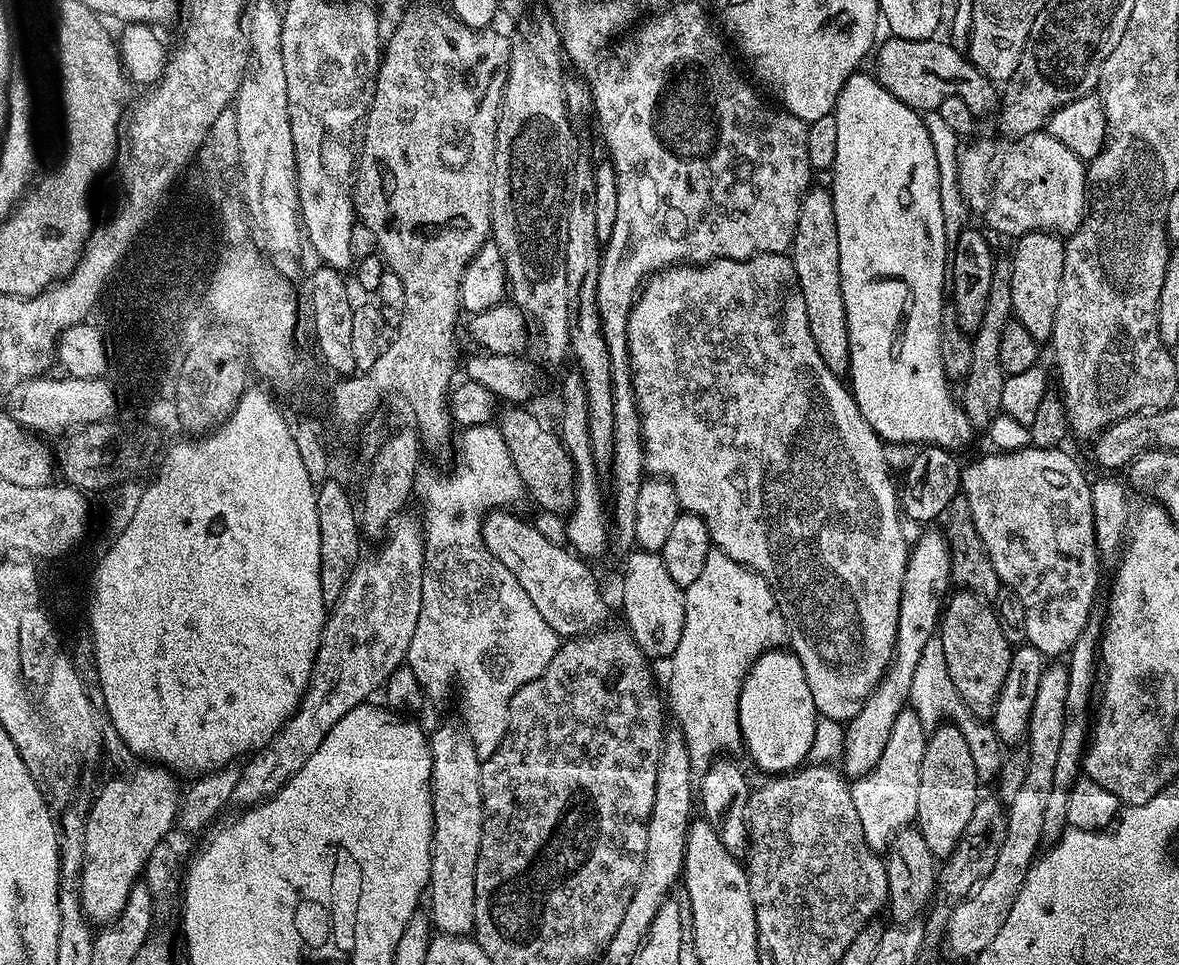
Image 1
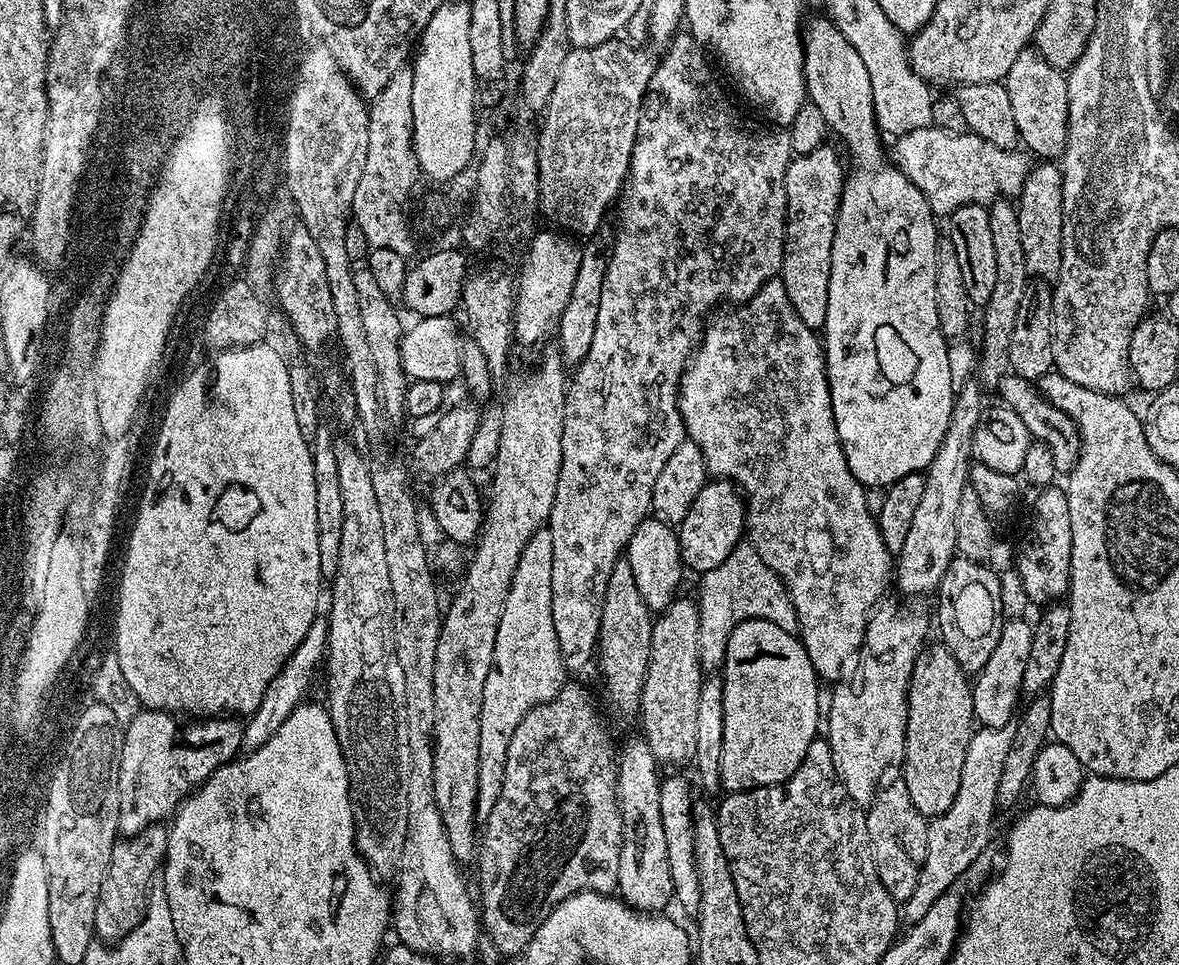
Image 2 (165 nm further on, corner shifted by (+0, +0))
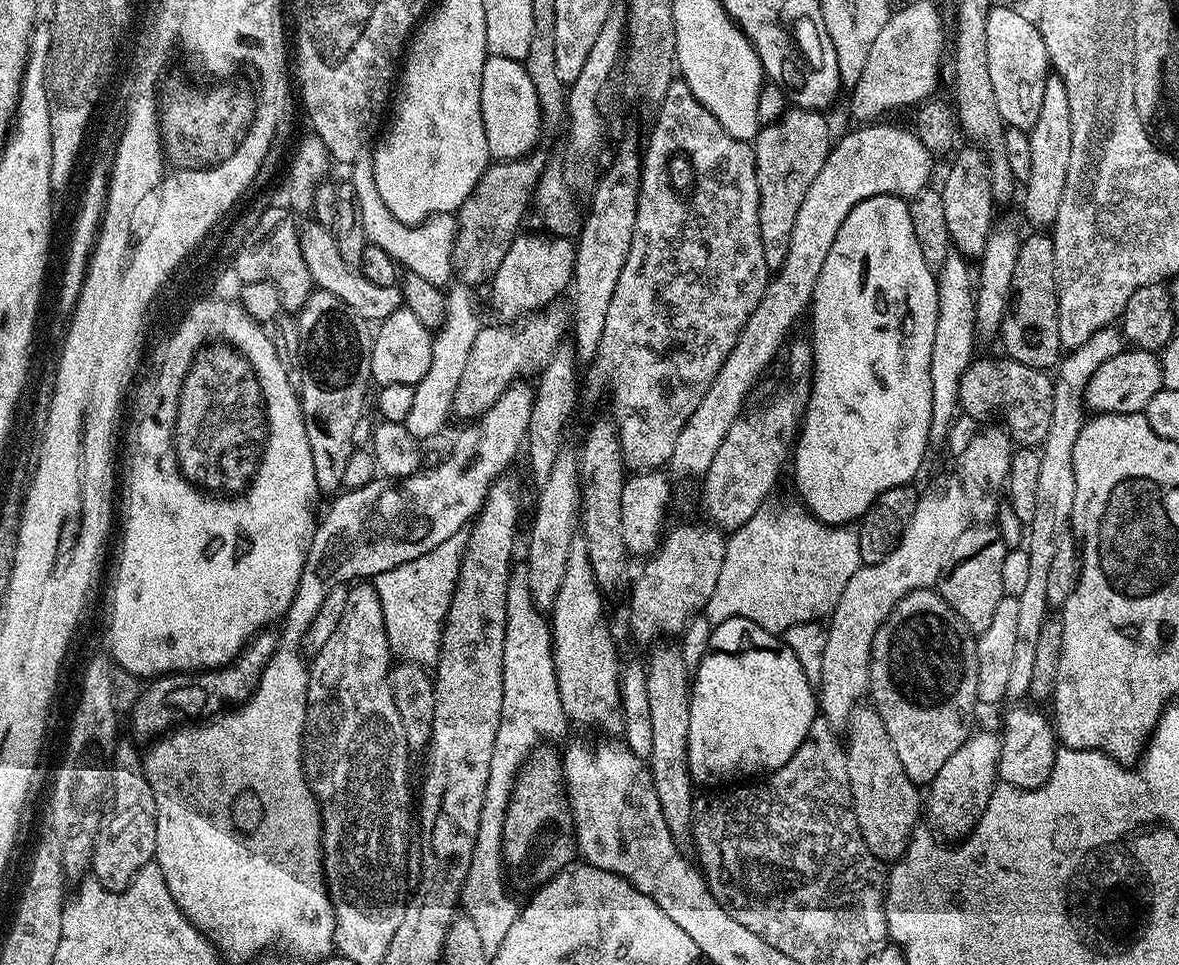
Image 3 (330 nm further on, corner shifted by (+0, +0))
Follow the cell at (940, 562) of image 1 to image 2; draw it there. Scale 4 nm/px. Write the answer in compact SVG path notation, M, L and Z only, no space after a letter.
M968 379L959 385L952 401L950 426L946 426L946 438L942 438L942 446L938 446L938 454L929 462L924 481L926 490L922 494L922 502L918 502L918 510L914 510L914 519L910 521L910 530L906 530L906 542L902 542L902 550L894 560L894 584L900 587L904 596L924 596L927 592L935 593L942 582L942 574L946 574L946 566L950 566L953 556L957 555L954 521L958 511L958 498L962 498L962 490L969 487L970 469L974 463L972 443L975 427L978 426L982 402L982 389L975 379Z

